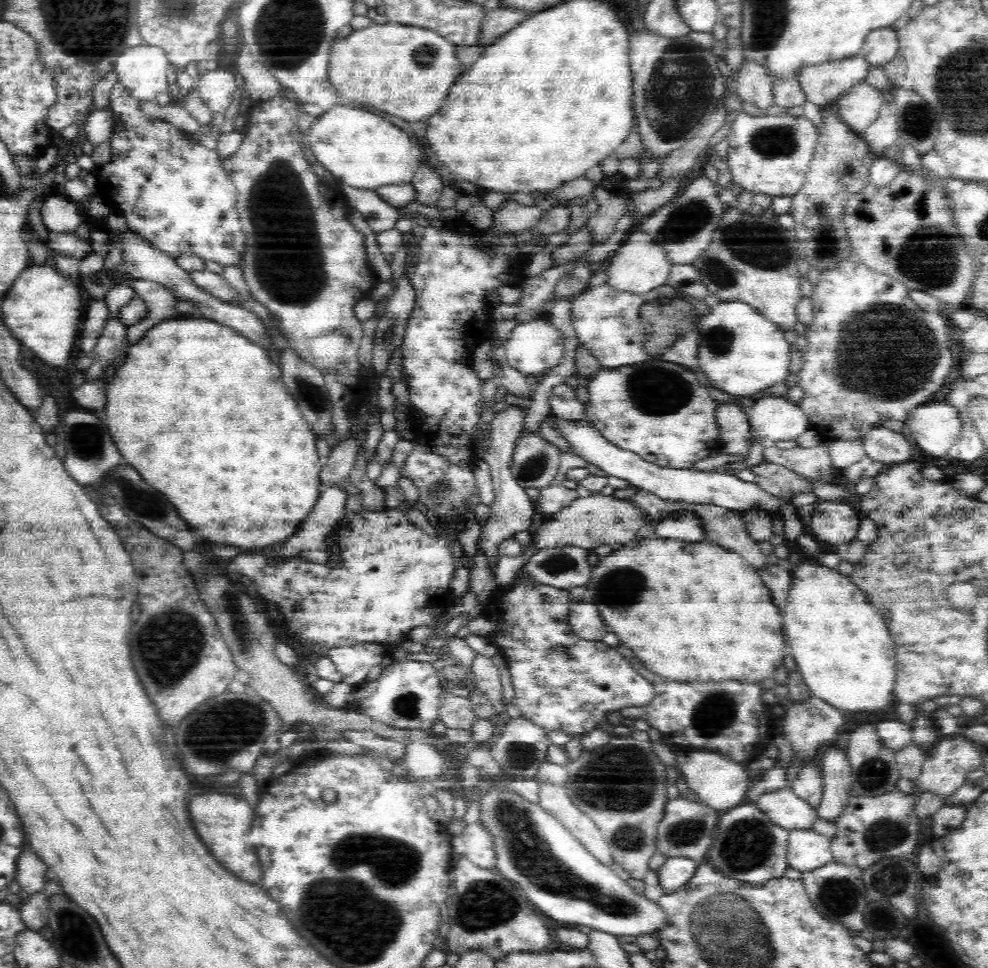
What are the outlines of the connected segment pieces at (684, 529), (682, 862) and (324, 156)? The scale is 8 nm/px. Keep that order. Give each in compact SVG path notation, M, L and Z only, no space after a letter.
M690 511L672 512L668 518L656 524L657 538L680 539L681 541L700 542L705 531L698 514Z
M683 856L668 857L658 868L658 882L664 893L673 893L683 888L695 875L698 862Z
M337 105L316 118L301 136L307 154L329 170L341 184L374 190L379 186L410 183L424 159L404 130L390 120L354 105Z

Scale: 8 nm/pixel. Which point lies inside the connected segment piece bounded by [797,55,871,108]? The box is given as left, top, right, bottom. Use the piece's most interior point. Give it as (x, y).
(825, 83)

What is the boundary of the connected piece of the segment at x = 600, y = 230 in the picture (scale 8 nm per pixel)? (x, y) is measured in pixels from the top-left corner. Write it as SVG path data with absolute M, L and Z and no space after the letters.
M595 191L592 198L599 209L588 220L588 229L592 231L592 246L608 238L616 223L628 210L630 197L628 193L614 193L610 191Z

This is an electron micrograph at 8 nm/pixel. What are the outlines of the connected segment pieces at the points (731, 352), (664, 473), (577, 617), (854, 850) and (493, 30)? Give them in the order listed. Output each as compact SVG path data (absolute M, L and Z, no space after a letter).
M722 302L716 308L710 308L708 314L704 314L704 318L697 325L697 331L700 375L714 388L720 388L734 396L750 396L764 388L772 388L776 382L784 382L790 374L790 344L784 337L784 330L749 304Z
M553 414L548 415L548 418L561 436L570 443L577 456L581 456L588 464L606 471L610 476L629 481L632 486L656 495L658 499L674 503L714 504L741 512L748 508L763 508L767 510L772 520L777 517L782 518L780 508L785 502L778 496L769 494L754 482L744 482L730 474L695 470L693 467L684 469L657 466L643 460L638 454L618 448L587 421L564 420Z
M592 600L571 603L568 622L576 635L585 641L601 641L601 638L610 631Z
M900 790L880 796L856 796L848 800L840 818L833 821L837 836L831 839L831 851L834 861L846 866L867 869L881 858L913 858L916 839L922 820L916 815L916 793L904 793Z
M500 6L492 11L488 17L484 18L482 33L476 46L489 47L493 39L502 36L504 33L524 22L526 18L536 15L537 12L525 12L524 10L513 10L513 8L503 8Z

